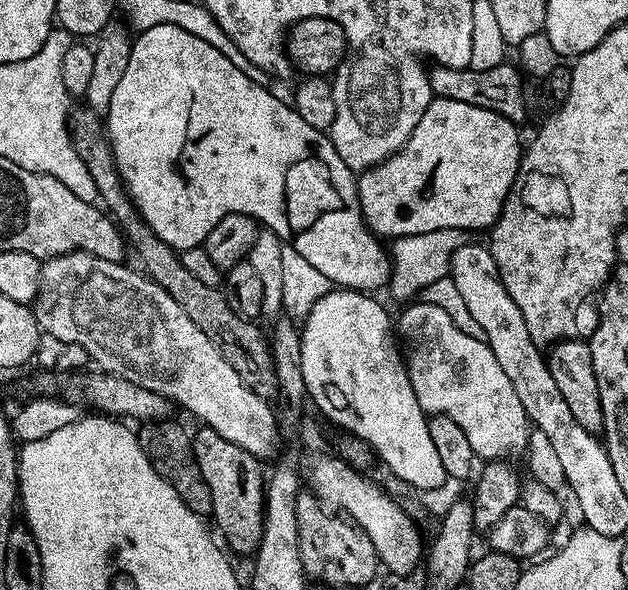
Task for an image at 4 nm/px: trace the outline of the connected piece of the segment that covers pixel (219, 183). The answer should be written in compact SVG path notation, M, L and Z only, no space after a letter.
M161 24L159 27L138 33L132 39L130 62L127 64L126 72L120 77L115 92L112 93L107 113L107 129L124 189L133 199L133 204L140 212L142 220L153 229L155 236L159 236L159 240L163 240L174 250L182 252L202 245L207 232L211 232L211 228L215 228L215 224L219 224L223 216L246 214L257 219L264 229L277 234L283 243L291 244L294 250L299 252L299 255L316 271L322 273L334 287L362 292L377 292L380 286L382 289L389 281L391 254L386 247L385 250L381 247L382 239L365 225L365 219L361 217L354 171L349 170L345 159L339 156L339 152L335 152L333 140L326 131L316 130L307 124L307 121L299 116L299 112L294 110L286 99L285 103L283 99L276 98L267 87L260 86L252 80L250 75L243 73L227 56L223 56L219 49L211 47L206 41L199 40L198 36L193 36L175 27L174 24Z

